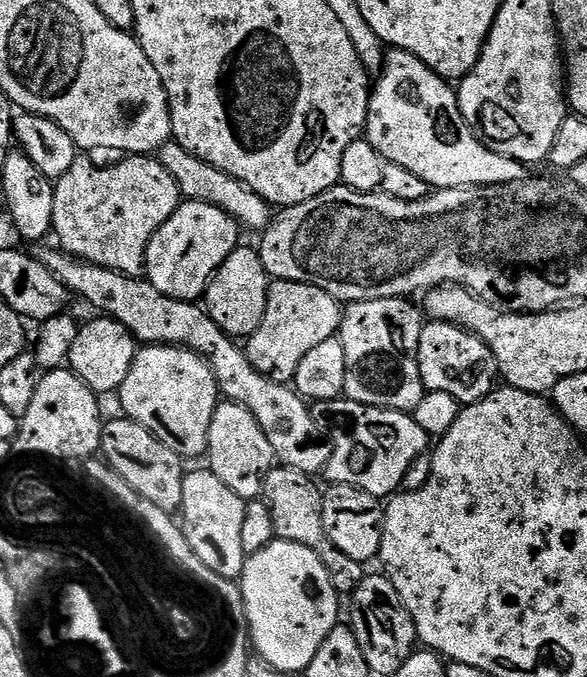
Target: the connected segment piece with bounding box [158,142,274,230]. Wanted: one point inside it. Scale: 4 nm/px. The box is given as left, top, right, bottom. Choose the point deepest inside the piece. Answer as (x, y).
(197, 180)

